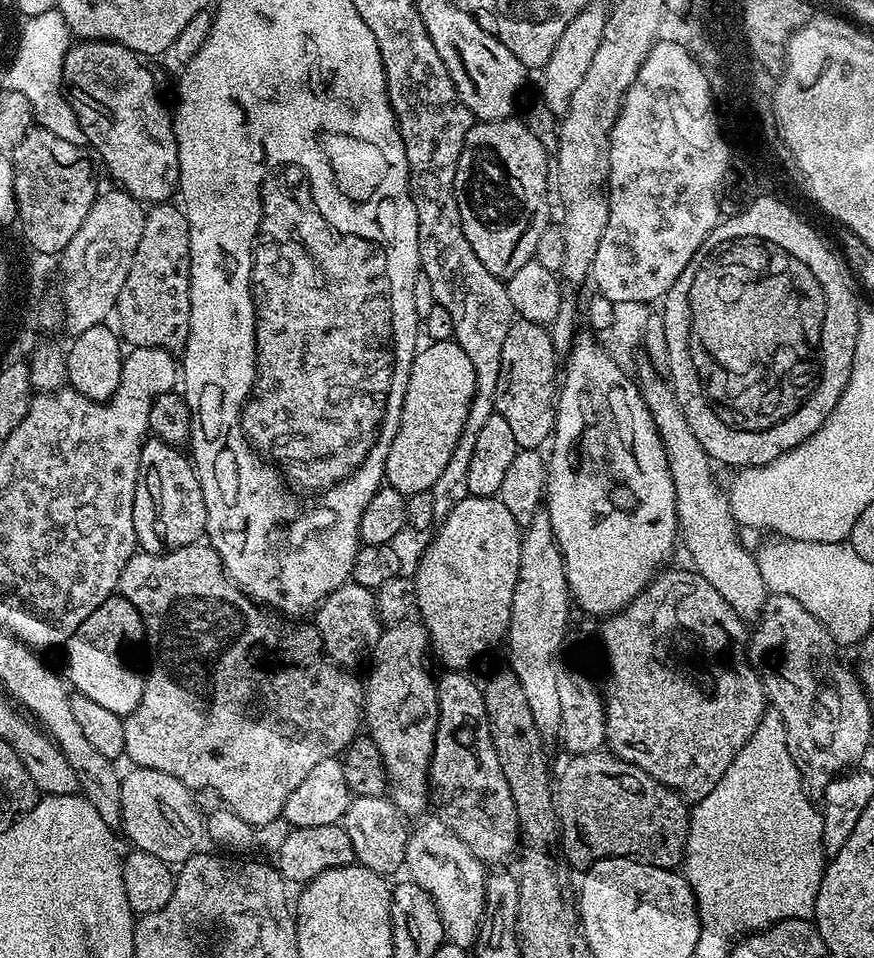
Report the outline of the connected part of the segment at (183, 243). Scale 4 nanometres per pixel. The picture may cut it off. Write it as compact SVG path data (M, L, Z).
M165 202L162 204L153 204L145 211L144 225L142 226L142 239L138 242L138 250L134 254L134 258L130 262L130 274L126 274L126 282L122 282L122 290L116 299L114 309L115 319L120 319L118 323L118 332L125 341L129 340L132 348L167 348L169 350L183 349L188 331L190 330L190 266L192 259L190 258L190 230L188 223L184 217L183 211L175 203Z

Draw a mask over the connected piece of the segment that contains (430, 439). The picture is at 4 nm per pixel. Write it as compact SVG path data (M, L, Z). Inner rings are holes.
M455 339L434 340L425 345L425 348L423 345L417 351L410 366L410 378L406 382L406 394L398 422L398 434L394 434L394 442L390 446L390 452L386 454L384 467L387 487L398 490L405 498L429 491L434 482L438 482L438 474L442 474L446 462L450 462L450 454L454 454L454 446L466 426L466 414L476 393L474 362L470 362L470 354L466 354L466 350L462 350L462 346L458 346Z

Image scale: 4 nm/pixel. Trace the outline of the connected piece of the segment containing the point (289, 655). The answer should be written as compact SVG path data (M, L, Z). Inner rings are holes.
M197 542L169 552L137 550L122 570L118 592L138 610L146 629L146 644L152 647L152 661L148 664L148 672L146 668L142 698L136 709L124 717L124 733L126 734L124 756L132 759L131 763L135 767L160 770L165 774L173 775L191 790L209 788L210 791L217 792L224 799L221 801L243 821L252 825L262 825L283 817L286 798L294 794L294 789L302 783L302 778L306 778L306 774L310 774L310 770L314 770L314 766L318 766L318 762L322 762L327 756L339 757L348 747L348 743L361 731L361 681L356 681L351 671L332 662L324 651L324 639L311 623L293 623L291 619L275 611L265 610L252 597L247 596L228 577L227 572L224 571L224 563L220 561L220 555L214 551L211 544Z

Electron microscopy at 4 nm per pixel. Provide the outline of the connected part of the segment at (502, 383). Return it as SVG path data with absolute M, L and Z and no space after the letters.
M519 318L513 319L510 330L506 330L506 342L502 342L502 362L498 370L495 415L506 418L506 422L510 425L510 431L514 434L517 449L539 449L549 443L556 427L556 406L554 403L558 396L558 364L556 368L556 360L558 360L558 354L554 350L552 333L545 325Z

